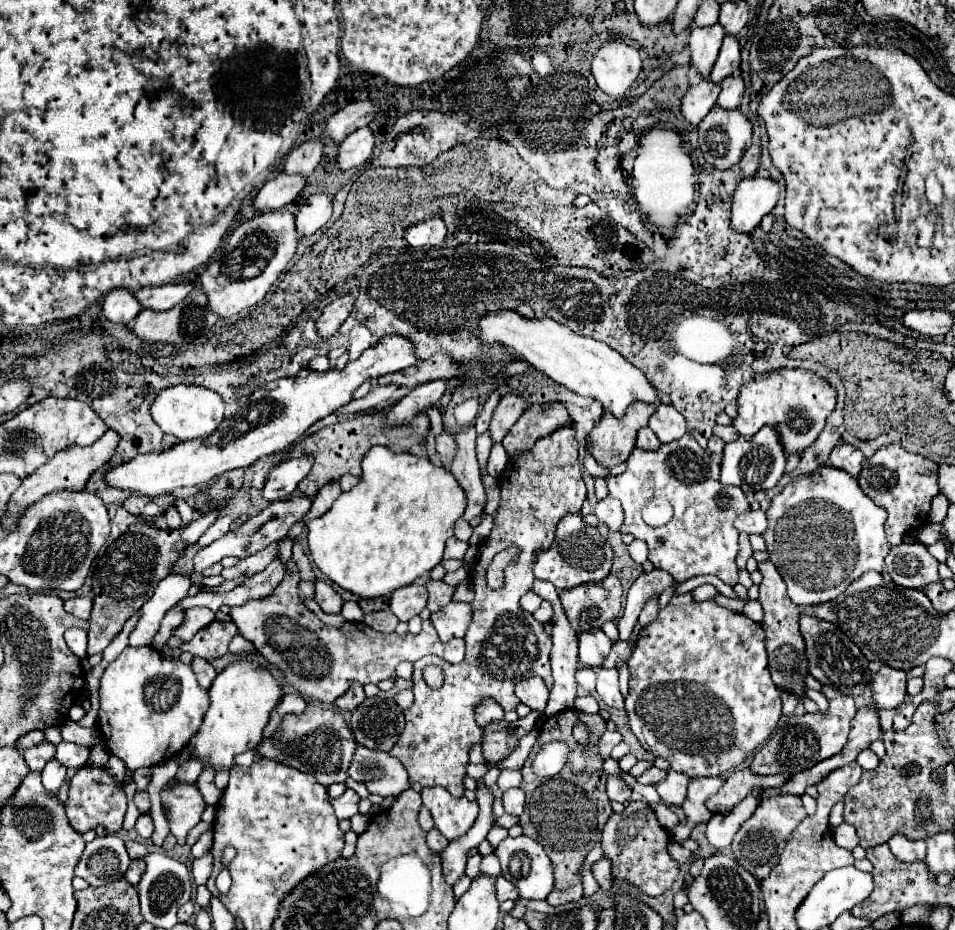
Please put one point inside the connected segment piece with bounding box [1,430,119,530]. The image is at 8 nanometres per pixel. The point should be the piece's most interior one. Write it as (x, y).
(69, 469)

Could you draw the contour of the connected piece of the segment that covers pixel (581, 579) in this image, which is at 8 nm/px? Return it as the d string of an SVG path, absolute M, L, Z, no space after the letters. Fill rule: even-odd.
M567 514L557 524L553 546L537 556L533 572L535 578L551 582L557 590L567 590L589 582L601 582L611 570L611 560L613 560L613 550L601 538L601 534L595 528L587 526L581 520L581 514Z

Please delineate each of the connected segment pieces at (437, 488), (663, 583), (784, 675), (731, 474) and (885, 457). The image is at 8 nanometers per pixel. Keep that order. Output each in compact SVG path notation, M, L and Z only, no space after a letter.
M373 446L361 466L363 476L359 484L341 494L327 514L307 524L307 544L313 564L337 586L359 598L391 596L393 590L413 584L443 560L445 542L453 536L453 524L465 510L465 492L449 470L435 466L425 456L395 454L385 446Z
M653 568L651 572L643 572L627 592L627 604L625 604L623 618L617 622L619 640L627 640L631 636L633 626L635 626L645 602L649 598L657 598L663 590L667 590L675 584L677 584L675 578L671 574L665 574L665 570Z
M761 562L759 564L759 572L763 574L763 582L761 582L761 594L759 594L759 602L763 606L765 618L761 622L765 634L767 634L767 656L769 656L769 670L771 670L771 678L775 682L775 686L783 688L789 694L795 694L797 698L805 698L805 676L807 672L807 654L805 654L805 642L803 636L799 632L799 618L801 618L801 608L797 604L793 604L787 598L787 590L785 590L785 582L779 576L777 568L773 562Z
M771 426L761 428L753 438L745 440L739 438L731 444L725 444L725 454L723 454L723 462L721 462L721 474L719 480L725 486L739 486L745 494L747 492L757 492L757 490L769 490L773 488L785 470L785 454L783 448L779 444L779 436Z
M897 444L885 446L885 448L877 450L871 458L865 458L863 470L861 470L857 482L859 482L861 490L869 498L873 498L873 502L877 502L881 508L887 510L885 532L887 532L887 542L891 546L901 544L909 532L923 526L921 516L929 514L931 500L933 500L933 496L939 494L937 470L939 470L937 464L933 464L931 460L911 454Z

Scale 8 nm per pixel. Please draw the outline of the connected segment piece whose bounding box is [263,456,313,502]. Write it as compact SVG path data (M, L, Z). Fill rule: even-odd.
M301 456L295 460L287 460L281 462L279 466L275 466L269 474L269 478L265 480L263 486L263 500L275 502L275 500L283 500L289 494L295 492L297 484L309 474L313 460L309 456Z

